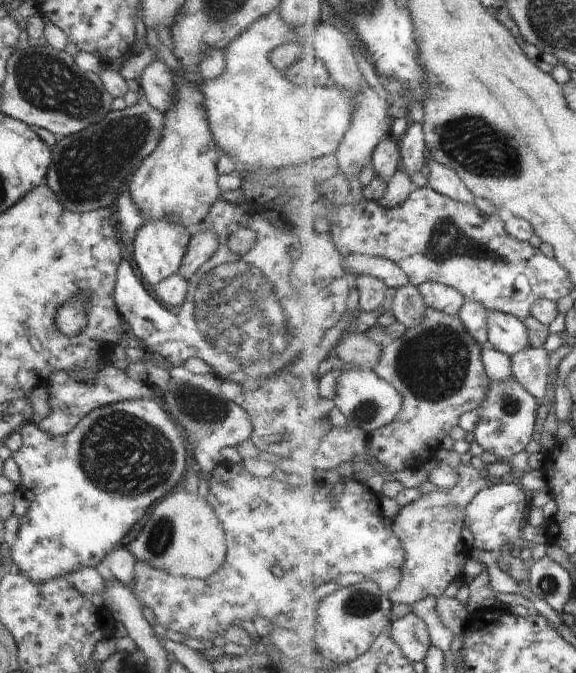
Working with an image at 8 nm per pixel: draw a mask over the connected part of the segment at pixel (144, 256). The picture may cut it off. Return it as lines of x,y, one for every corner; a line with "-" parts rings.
150,220
150,222
142,224
135,232
134,260
138,264
138,270
150,286
154,287
156,284
160,284
164,278
179,272
191,235
184,226
166,222
166,220

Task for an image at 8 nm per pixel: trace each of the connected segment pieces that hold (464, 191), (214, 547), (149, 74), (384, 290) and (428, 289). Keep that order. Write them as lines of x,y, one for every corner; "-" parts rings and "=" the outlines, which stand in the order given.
431,159
427,165
427,175
429,178
428,186
434,188
438,192
445,194
448,198
452,197
464,204
476,204
476,196
468,188
468,184
464,182
464,178
454,170
438,162
438,160
=
181,486
154,506
140,536
126,547
135,560
168,571
172,576
176,574
178,578
186,576
200,580
206,580
212,572
216,572
227,553
224,529
216,518
214,508
205,498
186,492
=
152,61
140,77
141,90
152,108
164,113
174,104
174,82
172,70
164,61
=
360,274
356,276
356,287
360,293
360,310
364,312
378,312
384,314
386,311
386,298
390,287
384,280
370,274
=
426,282
419,286
429,307
449,315
459,315
463,306
470,300
456,288
439,282

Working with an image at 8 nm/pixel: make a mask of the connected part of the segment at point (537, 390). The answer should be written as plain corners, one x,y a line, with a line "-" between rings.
532,344
512,357
513,373
532,394
543,396
550,384
550,354
546,348

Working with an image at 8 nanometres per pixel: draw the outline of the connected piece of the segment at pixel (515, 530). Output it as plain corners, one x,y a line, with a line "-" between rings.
498,482
496,486
481,490
472,504
466,508
466,527
473,532
474,548
493,554
500,554
502,550
507,549
514,557
520,556
521,551
530,546
522,536
531,507
528,494
524,492
521,484

